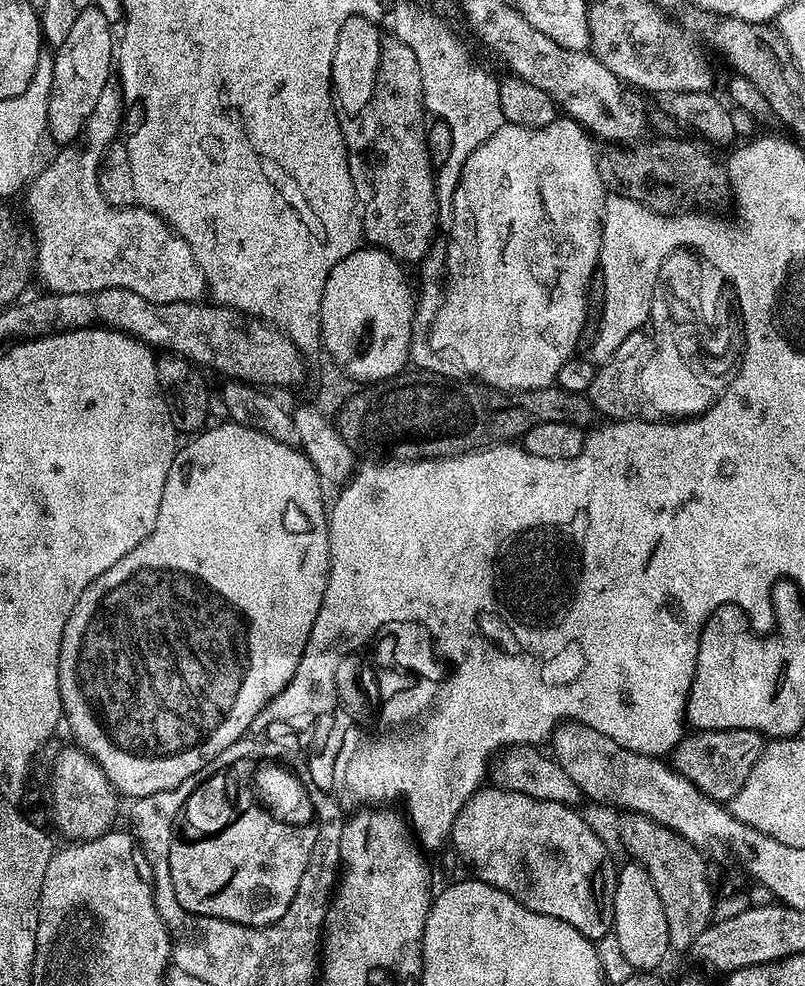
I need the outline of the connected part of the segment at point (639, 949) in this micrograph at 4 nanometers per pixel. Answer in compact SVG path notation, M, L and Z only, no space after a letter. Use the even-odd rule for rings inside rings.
M639 862L631 863L621 870L620 881L617 879L614 884L614 936L616 932L619 953L627 958L633 969L656 970L670 955L668 916L658 890L648 877L648 869Z

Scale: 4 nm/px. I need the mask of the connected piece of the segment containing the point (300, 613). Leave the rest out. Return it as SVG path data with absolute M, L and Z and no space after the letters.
M227 422L227 423L228 423L228 424L220 424L220 425L218 425L218 426L217 426L217 428L212 428L212 429L210 429L210 428L211 428L211 427L209 427L209 428L208 428L208 429L207 429L207 430L204 430L204 431L201 431L201 432L200 432L200 433L199 433L199 434L196 434L196 435L193 435L193 436L196 436L196 437L194 437L194 438L193 438L193 440L192 440L192 441L190 441L190 442L189 442L189 444L188 444L188 445L186 445L186 446L185 446L185 448L184 448L184 445L183 445L183 447L181 447L181 448L180 448L180 449L179 449L179 451L177 451L177 453L176 453L176 457L175 457L175 458L174 458L174 462L173 462L173 463L172 463L172 469L171 469L171 470L170 470L170 474L169 474L169 475L168 475L168 481L167 481L167 482L166 482L166 490L165 490L165 491L164 491L164 494L163 494L163 498L162 498L162 506L161 506L161 507L160 507L160 510L159 510L159 512L158 512L158 522L157 522L157 523L156 523L156 525L155 525L155 526L154 526L154 530L153 530L153 531L152 531L152 533L151 533L151 534L149 534L149 536L148 536L148 537L146 537L146 538L145 538L145 540L143 540L143 541L142 541L142 543L140 543L140 544L139 544L139 545L138 545L138 546L134 546L134 547L133 547L133 548L132 548L132 549L131 549L131 550L129 550L129 552L128 552L128 553L126 553L126 554L125 554L125 556L123 556L123 557L122 557L122 558L118 558L118 562L114 562L114 566L110 566L110 570L106 570L106 571L105 571L105 572L104 572L104 573L103 573L103 574L101 574L101 576L99 576L99 578L97 578L97 580L96 580L96 581L95 581L95 582L93 582L93 583L92 583L92 585L91 585L91 586L90 586L90 587L89 587L89 588L88 588L88 589L86 589L86 591L84 591L84 593L83 593L83 594L82 594L82 598L80 598L80 599L79 599L79 600L78 600L78 602L77 602L77 603L76 603L76 606L75 606L75 608L74 608L74 610L73 610L73 611L72 611L72 614L71 614L71 616L70 616L70 622L69 622L69 623L68 623L68 625L67 625L67 626L66 626L66 630L65 630L65 631L64 631L64 637L63 637L63 638L62 638L62 650L61 650L61 651L60 651L60 697L61 697L61 698L62 698L62 702L63 702L63 703L64 703L64 716L65 716L65 717L66 717L66 724L69 724L69 726L70 726L70 727L72 727L72 732L73 732L73 734L74 734L74 735L76 735L76 740L75 740L75 743L76 743L76 744L77 744L77 745L79 745L79 747L81 747L81 748L83 748L83 749L84 749L84 751L85 751L85 752L89 752L89 754L90 754L90 755L91 755L91 756L92 756L92 757L93 757L93 758L94 758L94 759L96 759L96 760L97 760L97 761L98 761L98 762L99 762L99 764L100 764L100 765L101 765L101 766L102 766L102 768L103 768L103 770L104 770L104 772L105 772L105 773L107 773L107 775L108 775L108 780L109 780L109 781L111 781L111 783L112 783L112 786L113 786L113 788L115 788L115 789L116 789L116 791L117 791L117 793L120 793L120 794L123 794L123 795L124 795L124 792L125 792L125 794L126 794L126 795L128 795L128 796L137 796L137 798L143 798L143 797L146 797L146 796L149 796L149 795L150 795L150 794L158 794L158 793L159 793L159 792L161 792L161 791L162 791L162 790L170 790L170 789L171 789L171 788L177 788L177 787L178 787L178 785L180 785L180 784L181 784L181 783L182 783L182 782L186 782L186 778L190 778L190 777L191 777L191 776L196 776L196 775L197 775L197 774L199 774L199 772L201 772L201 770L203 770L203 768L204 768L204 767L206 767L206 765L208 765L208 764L209 764L209 762L211 762L211 761L212 761L212 760L216 760L216 759L217 759L217 758L218 758L218 754L222 754L222 750L226 750L226 749L227 749L227 748L229 748L229 747L230 747L230 746L231 746L231 745L232 745L232 744L238 744L238 743L241 743L241 741L243 741L243 740L244 740L244 739L245 739L245 737L244 737L244 731L246 731L246 730L247 730L247 732L248 732L248 731L249 731L249 729L251 729L251 728L252 728L252 727L253 727L253 724L255 724L255 723L256 723L256 721L257 721L257 719L258 719L258 717L259 717L259 716L260 716L260 715L261 715L261 713L263 713L263 711L264 711L264 707L266 707L266 705L267 705L267 704L268 704L268 701L270 701L270 700L272 700L272 699L273 699L273 698L275 698L275 697L276 697L276 695L278 695L278 693L280 693L280 691L282 691L282 690L283 690L283 689L284 689L284 688L285 688L285 687L286 687L286 685L287 685L287 684L289 684L289 683L290 683L290 682L291 682L291 680L292 680L292 679L293 679L293 678L294 678L294 676L295 676L295 674L296 674L296 671L297 671L297 670L298 670L298 666L299 666L299 665L300 665L300 659L301 659L301 658L302 658L302 656L303 656L303 654L304 654L304 651L305 651L305 650L306 650L306 642L307 642L307 641L308 641L308 639L309 639L309 638L310 638L310 630L311 630L311 629L312 629L312 627L313 627L313 626L314 626L314 622L315 622L315 621L316 621L316 619L317 619L317 618L318 618L318 610L322 610L322 602L323 602L323 601L324 601L324 595L325 595L325 594L326 594L326 586L327 586L327 585L328 585L328 569L329 569L329 567L330 567L330 516L329 516L329 513L328 513L328 512L327 512L327 511L326 511L326 504L325 504L325 508L324 508L324 490L326 490L326 488L325 488L325 485L324 485L324 484L323 484L323 483L322 483L322 481L321 481L321 478L320 478L320 476L319 476L319 474L317 474L317 472L316 472L316 470L315 470L315 468L314 468L314 466L313 466L313 465L312 465L312 464L311 464L311 462L310 462L310 461L309 461L309 460L308 460L308 458L307 458L307 457L306 457L306 456L305 456L305 455L304 455L304 453L303 453L303 452L302 452L302 451L301 451L301 449L300 449L300 448L299 448L299 447L296 447L296 446L293 446L293 445L292 445L292 444L291 444L291 443L288 443L288 442L285 442L285 441L283 441L283 440L276 440L276 439L275 439L275 438L274 438L274 437L272 437L272 436L267 436L267 435L266 435L266 434L265 434L265 432L261 432L261 431L260 431L260 429L258 429L258 428L254 428L254 427L251 427L251 426L249 426L249 425L247 425L247 424L245 424L245 423L243 423L243 422Z

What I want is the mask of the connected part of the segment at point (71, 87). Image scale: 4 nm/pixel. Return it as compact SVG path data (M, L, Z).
M91 7L82 10L78 20L70 29L66 40L55 51L53 66L53 88L50 94L50 110L48 111L48 132L57 140L57 145L68 146L72 140L81 135L88 127L88 119L94 114L94 110L101 107L104 91L108 88L108 79L114 76L114 62L112 66L112 28L113 21L108 19L108 13L102 8Z

